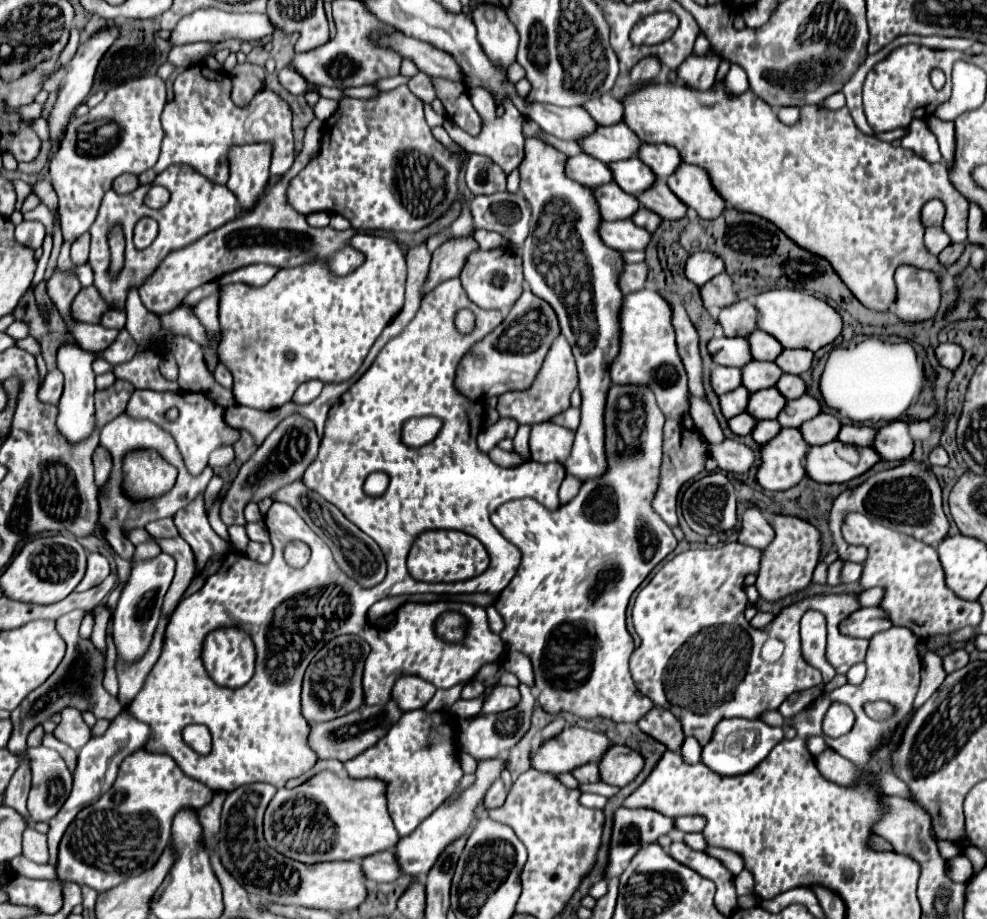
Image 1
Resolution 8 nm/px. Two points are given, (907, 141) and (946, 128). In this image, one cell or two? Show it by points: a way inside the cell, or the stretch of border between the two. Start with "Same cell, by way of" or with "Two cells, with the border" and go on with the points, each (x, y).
Two cells, with the border (925, 119), (928, 128), (934, 133), (934, 136), (936, 136), (937, 138), (939, 149), (943, 156), (943, 162)

